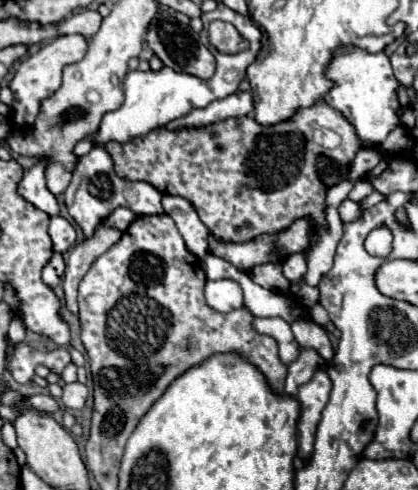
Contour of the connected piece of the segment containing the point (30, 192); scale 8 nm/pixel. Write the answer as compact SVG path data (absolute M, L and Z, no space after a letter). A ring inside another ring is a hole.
M41 158L33 168L29 168L19 186L17 186L17 194L23 196L27 202L31 202L33 206L37 206L39 210L47 212L49 216L57 216L59 214L59 206L57 206L57 198L47 190L45 186L45 170L47 170L49 160Z

